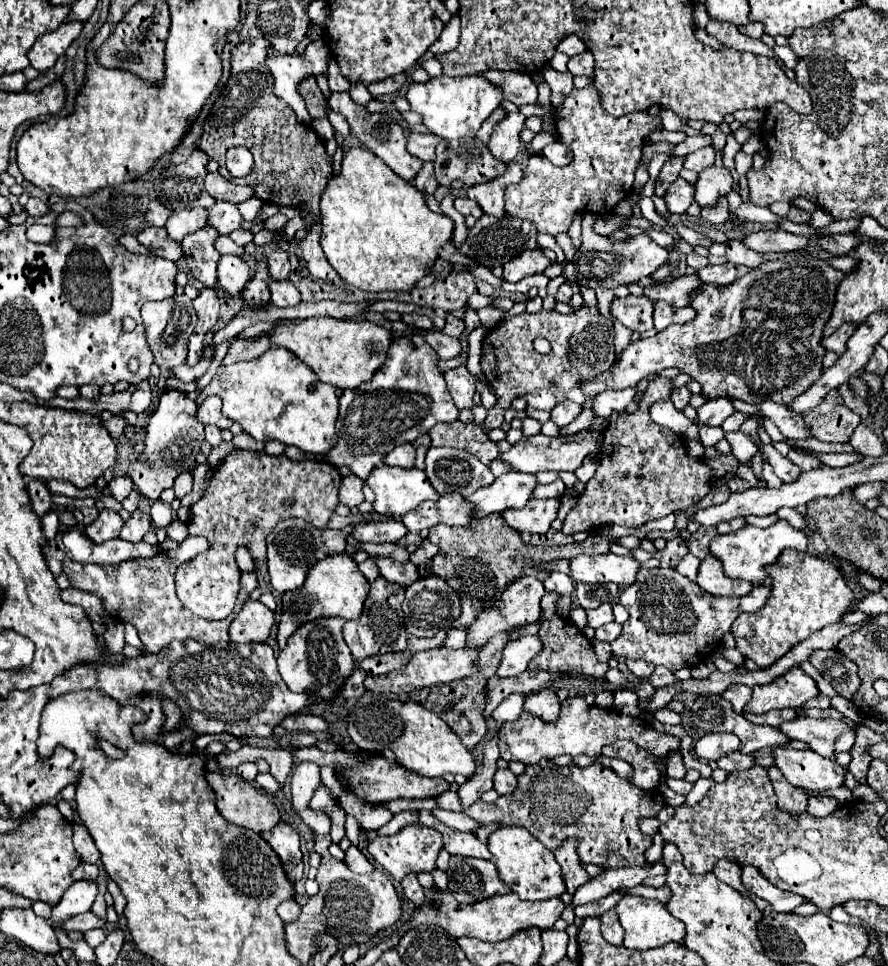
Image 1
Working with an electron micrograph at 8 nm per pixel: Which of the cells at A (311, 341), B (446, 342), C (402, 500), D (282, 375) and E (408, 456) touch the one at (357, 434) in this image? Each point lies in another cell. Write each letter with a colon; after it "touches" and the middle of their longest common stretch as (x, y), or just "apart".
A: touches (374, 372)
B: touches (430, 346)
C: touches (372, 470)
D: touches (336, 422)
E: touches (395, 447)

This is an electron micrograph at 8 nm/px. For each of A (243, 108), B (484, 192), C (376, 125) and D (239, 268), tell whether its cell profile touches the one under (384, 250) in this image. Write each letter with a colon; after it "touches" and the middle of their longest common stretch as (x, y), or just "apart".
A: touches (320, 195)
B: apart
C: touches (388, 165)
D: apart

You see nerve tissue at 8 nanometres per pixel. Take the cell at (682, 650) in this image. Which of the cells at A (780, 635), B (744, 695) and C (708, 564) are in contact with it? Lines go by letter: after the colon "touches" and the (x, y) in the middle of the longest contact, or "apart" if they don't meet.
A: touches (751, 612)
B: apart
C: touches (721, 595)

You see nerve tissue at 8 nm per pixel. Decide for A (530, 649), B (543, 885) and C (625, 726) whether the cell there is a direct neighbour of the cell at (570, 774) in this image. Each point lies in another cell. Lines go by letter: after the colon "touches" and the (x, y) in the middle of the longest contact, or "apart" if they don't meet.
A: apart
B: touches (530, 833)
C: touches (539, 761)

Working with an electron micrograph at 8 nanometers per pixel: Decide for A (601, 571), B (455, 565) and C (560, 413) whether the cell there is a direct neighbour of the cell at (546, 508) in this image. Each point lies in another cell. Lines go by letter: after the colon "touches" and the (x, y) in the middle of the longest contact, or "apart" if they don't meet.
A: apart
B: touches (508, 524)
C: apart

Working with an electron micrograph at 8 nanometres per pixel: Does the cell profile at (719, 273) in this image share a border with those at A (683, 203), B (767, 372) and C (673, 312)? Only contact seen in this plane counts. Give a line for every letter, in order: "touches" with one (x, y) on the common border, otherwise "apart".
A: apart
B: touches (727, 283)
C: apart

